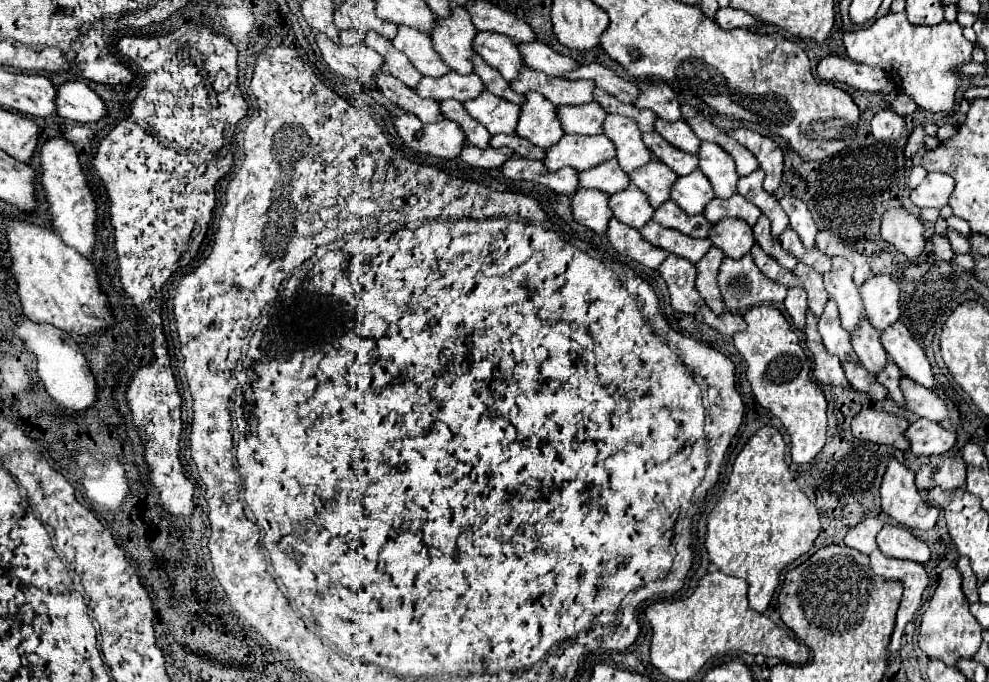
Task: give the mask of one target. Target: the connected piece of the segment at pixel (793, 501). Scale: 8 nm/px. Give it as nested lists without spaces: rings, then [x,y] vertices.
[[[763,427],[759,429],[749,443],[741,449],[733,463],[733,471],[727,483],[727,489],[723,491],[717,507],[713,513],[707,517],[707,539],[705,547],[711,557],[711,561],[725,573],[733,577],[743,577],[749,583],[749,603],[757,613],[765,613],[773,593],[779,585],[779,575],[781,571],[797,561],[801,555],[805,555],[811,547],[813,541],[817,539],[821,531],[819,523],[819,511],[815,503],[799,489],[795,479],[789,473],[789,467],[785,463],[785,441],[781,433],[775,427]]]

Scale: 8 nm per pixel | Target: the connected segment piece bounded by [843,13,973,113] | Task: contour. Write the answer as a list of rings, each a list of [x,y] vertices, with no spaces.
[[[889,13],[879,17],[871,27],[849,31],[843,35],[847,55],[865,65],[877,65],[889,73],[897,85],[913,97],[917,107],[933,113],[949,113],[955,105],[955,91],[961,75],[953,67],[969,63],[973,43],[969,43],[957,21],[939,25],[911,25],[905,13]]]

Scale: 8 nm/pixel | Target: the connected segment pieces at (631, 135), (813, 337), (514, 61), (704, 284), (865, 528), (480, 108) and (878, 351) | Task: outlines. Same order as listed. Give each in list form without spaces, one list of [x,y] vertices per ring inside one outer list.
[[[607,115],[603,133],[613,141],[617,151],[615,157],[625,173],[635,171],[637,167],[651,161],[647,147],[641,143],[641,131],[637,131],[637,125],[633,125],[633,121],[621,115]]]
[[[807,309],[807,323],[805,323],[805,335],[807,335],[807,347],[813,351],[815,357],[815,369],[813,375],[823,385],[845,385],[845,373],[839,363],[839,359],[831,353],[827,353],[821,335],[817,331],[817,317],[811,309]]]
[[[477,31],[473,39],[473,49],[479,53],[479,57],[497,69],[507,81],[517,79],[519,69],[523,65],[523,59],[517,51],[517,43],[501,33],[489,33],[489,31]]]
[[[715,245],[705,253],[705,257],[695,265],[697,267],[697,279],[695,279],[695,287],[701,293],[701,297],[705,299],[707,307],[713,313],[719,313],[725,309],[725,303],[721,303],[721,293],[717,287],[717,271],[723,259],[723,251],[717,249]]]
[[[865,519],[861,521],[859,525],[855,525],[843,539],[843,543],[851,549],[857,549],[859,553],[865,553],[865,555],[871,555],[873,549],[877,549],[877,543],[875,543],[875,537],[877,533],[881,531],[883,523],[879,519]]]
[[[483,91],[479,97],[465,101],[463,107],[475,121],[483,123],[491,135],[515,133],[519,105],[513,105],[505,99],[497,99],[493,93]]]
[[[863,317],[859,321],[859,325],[855,327],[855,331],[851,333],[851,345],[861,361],[861,365],[877,375],[881,371],[881,367],[887,363],[887,353],[881,345],[881,333],[867,321],[867,317]]]

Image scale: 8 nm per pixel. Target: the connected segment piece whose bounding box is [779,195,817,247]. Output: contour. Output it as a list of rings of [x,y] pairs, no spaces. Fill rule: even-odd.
[[[785,195],[781,201],[781,207],[787,211],[789,215],[789,223],[793,227],[793,231],[799,233],[801,241],[805,243],[805,247],[815,247],[815,235],[817,235],[817,225],[807,209],[807,205],[791,195]]]

